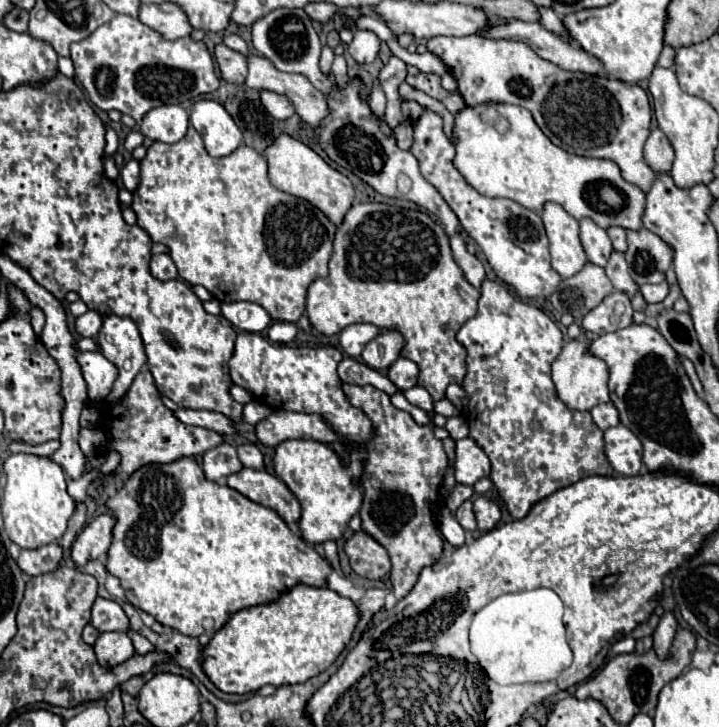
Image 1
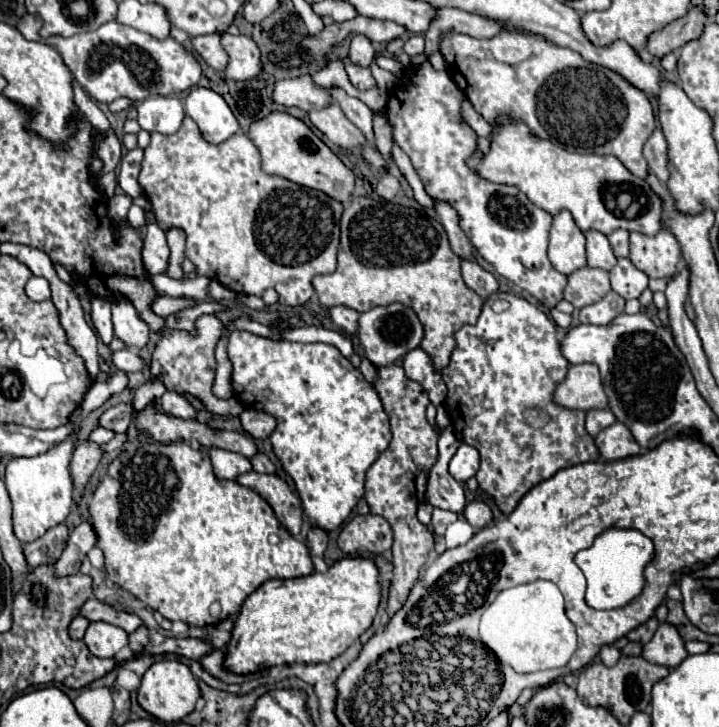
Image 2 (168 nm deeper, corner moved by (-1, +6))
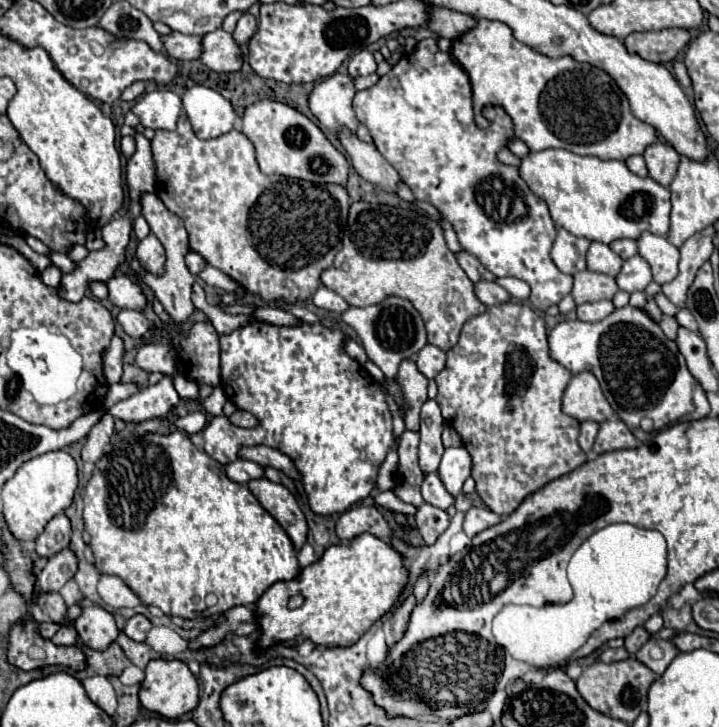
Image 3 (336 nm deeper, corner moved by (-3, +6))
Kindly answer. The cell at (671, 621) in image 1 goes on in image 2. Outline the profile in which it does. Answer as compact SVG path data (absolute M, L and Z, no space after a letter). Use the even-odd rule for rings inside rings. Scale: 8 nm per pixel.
M660 623L654 637L642 647L642 657L650 663L674 669L688 657L684 649L684 639L678 635L676 627L670 623Z

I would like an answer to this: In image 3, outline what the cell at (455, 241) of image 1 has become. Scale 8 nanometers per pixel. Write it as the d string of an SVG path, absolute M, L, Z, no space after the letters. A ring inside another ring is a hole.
M478 281L478 283L474 283L474 291L476 291L476 297L484 305L488 305L488 307L510 301L508 291L502 289L498 283L492 283L492 281Z

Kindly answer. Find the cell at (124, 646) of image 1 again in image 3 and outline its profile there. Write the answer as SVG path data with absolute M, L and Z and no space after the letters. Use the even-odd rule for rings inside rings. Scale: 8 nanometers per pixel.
M98 605L82 609L82 615L76 619L74 627L78 631L80 641L86 647L96 649L96 651L108 649L120 633L120 629L116 627L114 615Z

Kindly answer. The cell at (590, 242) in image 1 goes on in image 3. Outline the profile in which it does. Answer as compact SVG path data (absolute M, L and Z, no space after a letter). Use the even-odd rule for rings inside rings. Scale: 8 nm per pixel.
M592 241L588 255L586 255L586 261L588 261L590 271L606 273L612 277L618 275L620 267L622 267L622 259L606 243L598 243L598 241Z

